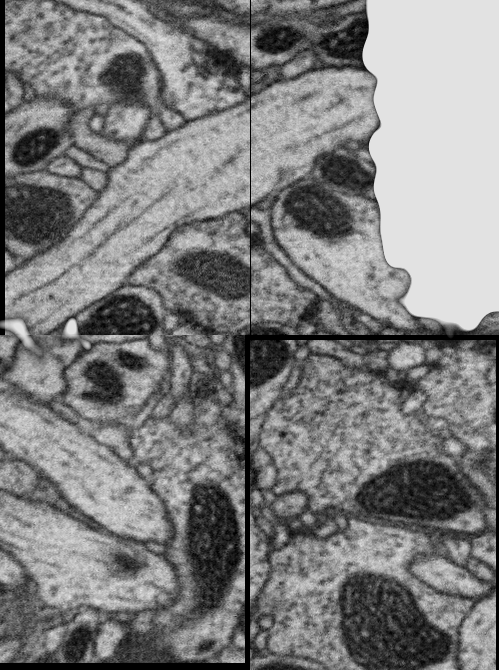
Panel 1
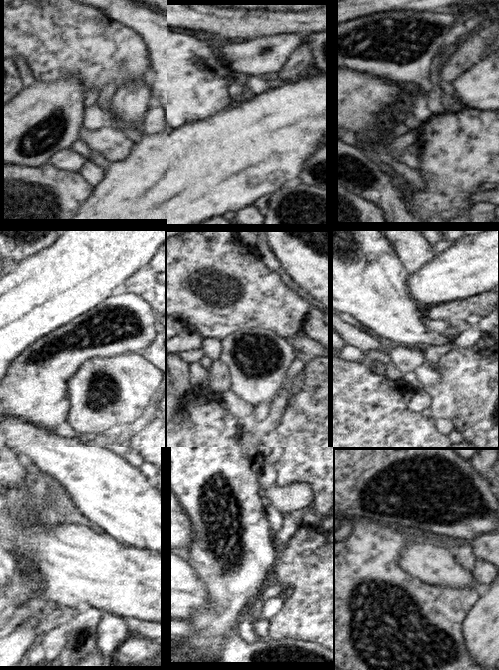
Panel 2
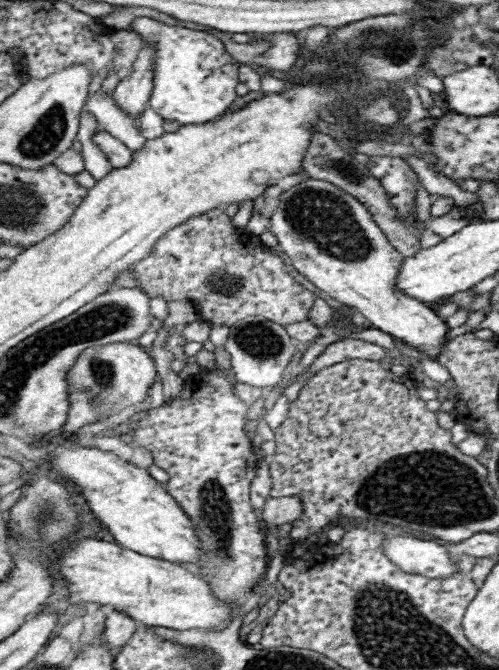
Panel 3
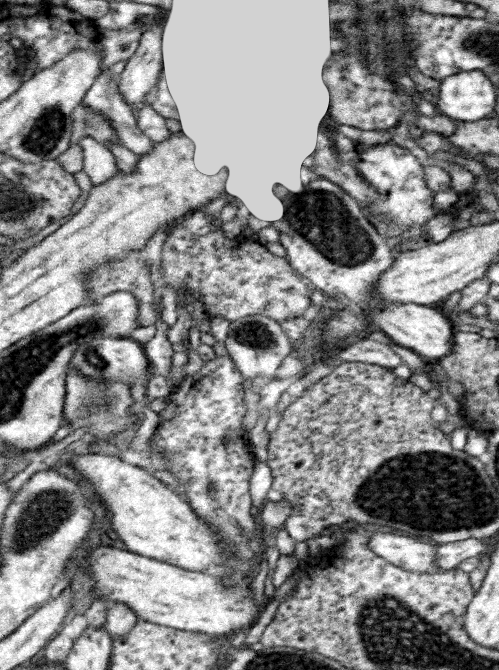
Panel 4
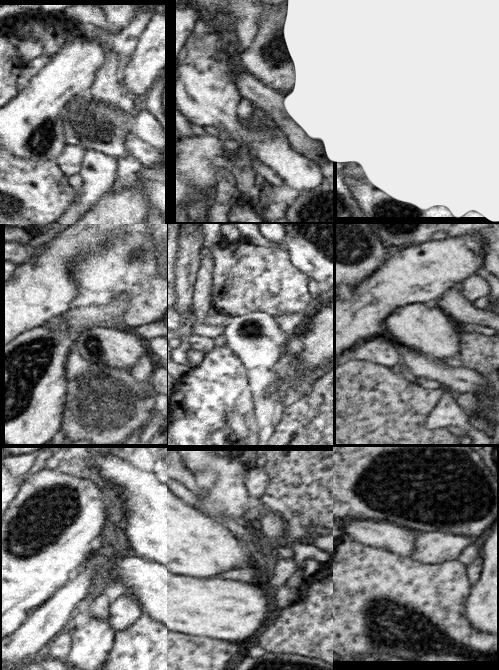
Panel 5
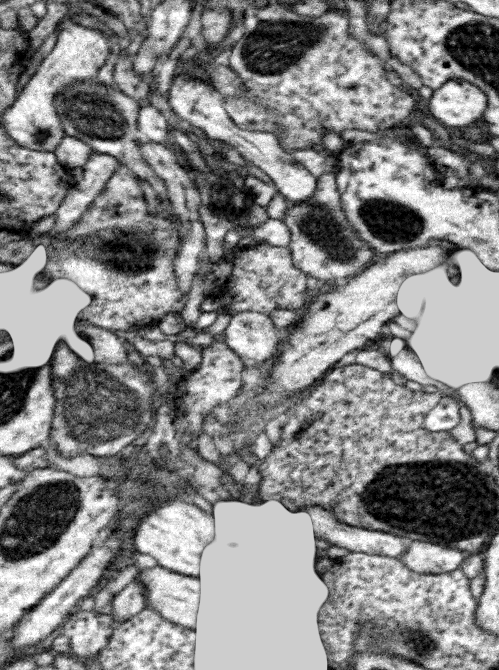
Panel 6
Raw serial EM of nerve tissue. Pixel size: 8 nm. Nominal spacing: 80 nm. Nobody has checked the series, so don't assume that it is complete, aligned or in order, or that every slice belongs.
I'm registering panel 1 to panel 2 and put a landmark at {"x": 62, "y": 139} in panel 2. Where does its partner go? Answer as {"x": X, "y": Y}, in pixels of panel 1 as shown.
{"x": 63, "y": 143}

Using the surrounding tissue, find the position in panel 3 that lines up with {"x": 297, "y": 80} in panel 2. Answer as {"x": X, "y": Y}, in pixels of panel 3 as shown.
{"x": 304, "y": 76}

